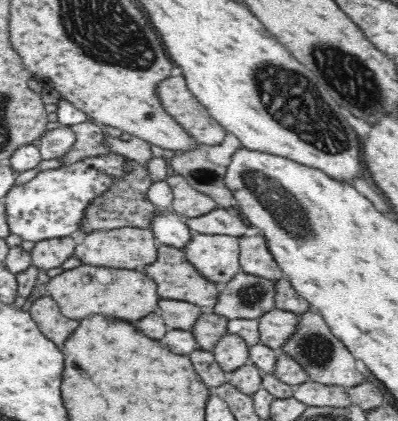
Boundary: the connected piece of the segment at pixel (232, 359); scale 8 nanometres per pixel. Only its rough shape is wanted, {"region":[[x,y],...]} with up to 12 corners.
{"region":[[226,333],[212,353],[230,374],[248,363],[243,338]]}

